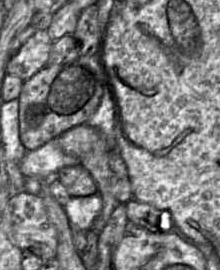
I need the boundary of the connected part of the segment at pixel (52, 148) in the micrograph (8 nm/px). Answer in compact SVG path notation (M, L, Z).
M54 138L42 147L28 151L20 162L20 171L24 177L35 177L46 181L56 177L62 168L79 164L77 158L62 150L59 139Z

